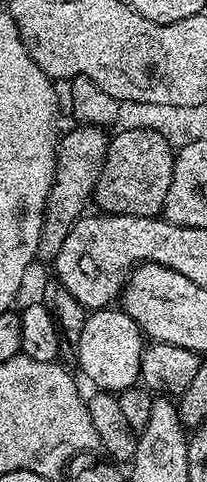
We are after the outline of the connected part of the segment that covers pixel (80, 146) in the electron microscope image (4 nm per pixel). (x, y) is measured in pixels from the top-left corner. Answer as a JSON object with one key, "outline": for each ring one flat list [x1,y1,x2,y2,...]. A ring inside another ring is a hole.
{"outline":[[77,124,73,128,74,130,69,130,66,134,64,131,60,135,57,143,55,176,51,192,45,201,45,219,39,236,37,258,49,263,59,256,59,248,63,248,67,232,71,232,74,224,90,209,89,202,91,206,109,147,110,135,102,127]]}

